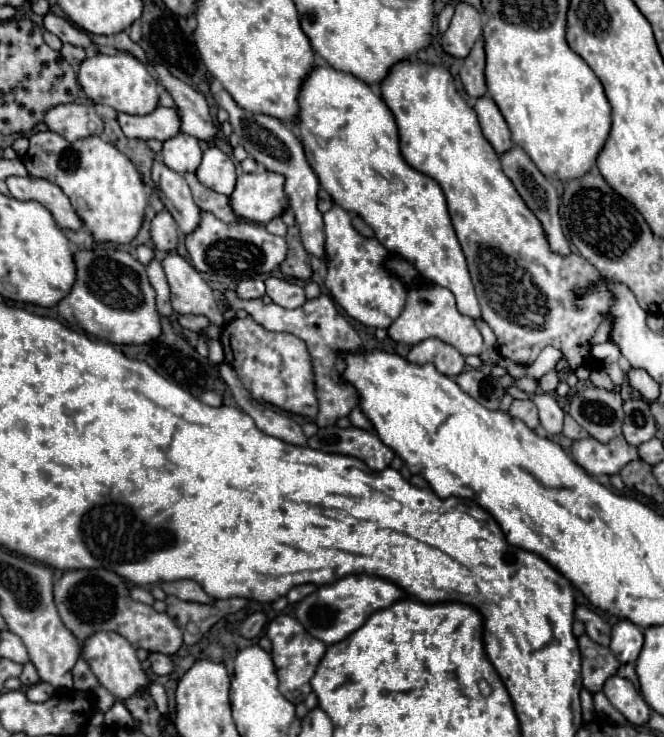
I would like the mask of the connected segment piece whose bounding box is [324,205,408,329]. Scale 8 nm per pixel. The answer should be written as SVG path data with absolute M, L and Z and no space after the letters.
M338 205L324 213L324 225L328 261L328 275L324 281L326 289L340 303L340 307L362 325L388 329L400 315L408 291L400 279L394 279L394 275L386 275L386 271L382 271L382 259L386 259L388 251L380 245L378 239L362 237L352 227L350 213Z

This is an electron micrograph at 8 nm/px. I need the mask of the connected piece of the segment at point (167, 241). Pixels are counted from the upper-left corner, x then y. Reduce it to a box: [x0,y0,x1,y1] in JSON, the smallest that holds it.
[152,211,178,251]

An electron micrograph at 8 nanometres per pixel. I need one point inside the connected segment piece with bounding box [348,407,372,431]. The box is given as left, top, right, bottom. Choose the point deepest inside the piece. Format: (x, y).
(357, 418)

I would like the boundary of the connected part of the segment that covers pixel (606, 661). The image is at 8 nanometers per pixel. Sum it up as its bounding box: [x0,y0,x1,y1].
[578,635,622,695]

